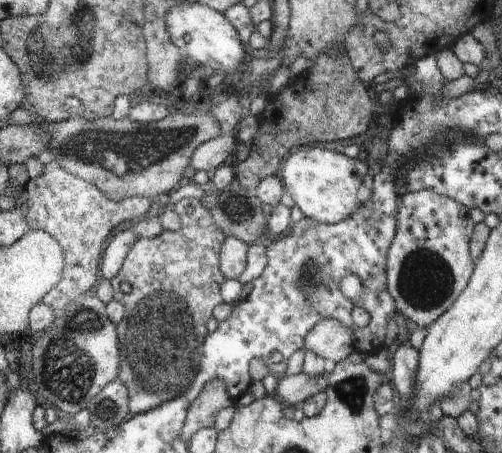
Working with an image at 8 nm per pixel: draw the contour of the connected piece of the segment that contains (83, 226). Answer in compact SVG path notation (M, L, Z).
M56 159L44 165L40 176L30 179L25 187L23 200L28 205L26 219L30 228L51 233L62 245L66 257L63 278L44 295L44 302L54 311L71 303L96 284L102 242L108 238L108 234L118 224L138 216L142 217L150 208L148 197L130 197L118 202L113 201L102 190L96 188L95 184L90 184L62 168Z

